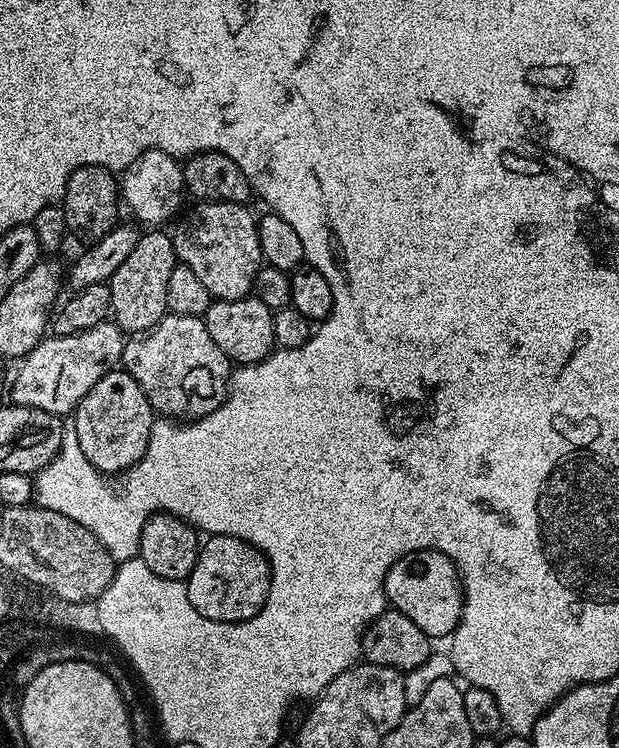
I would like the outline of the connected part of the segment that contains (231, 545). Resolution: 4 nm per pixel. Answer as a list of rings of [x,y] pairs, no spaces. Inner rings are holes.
[[[208,536],[201,543],[200,556],[196,559],[194,570],[186,581],[190,606],[202,614],[202,618],[210,618],[214,622],[237,624],[240,620],[254,618],[262,610],[269,590],[272,589],[272,567],[268,565],[268,557],[244,540],[236,536]]]

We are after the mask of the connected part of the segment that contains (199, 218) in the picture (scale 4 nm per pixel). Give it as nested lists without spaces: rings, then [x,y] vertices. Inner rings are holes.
[[[210,200],[195,205],[197,208],[177,226],[176,232],[171,233],[172,245],[176,251],[177,261],[190,270],[194,270],[206,286],[208,293],[218,300],[237,300],[249,295],[254,286],[254,278],[262,266],[260,247],[258,246],[257,217],[252,216],[251,207],[242,204],[231,204],[225,200]]]

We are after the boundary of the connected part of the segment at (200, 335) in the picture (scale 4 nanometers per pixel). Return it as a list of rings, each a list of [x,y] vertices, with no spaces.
[[[164,316],[150,332],[129,339],[124,346],[123,371],[129,372],[142,386],[142,394],[161,417],[191,422],[222,406],[234,365],[218,350],[210,330],[199,316]]]

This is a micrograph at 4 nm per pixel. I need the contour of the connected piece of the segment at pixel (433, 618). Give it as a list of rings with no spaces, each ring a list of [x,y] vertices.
[[[429,548],[406,554],[390,566],[384,579],[384,595],[395,611],[406,614],[429,638],[451,637],[464,614],[464,586],[456,564],[446,554]]]

